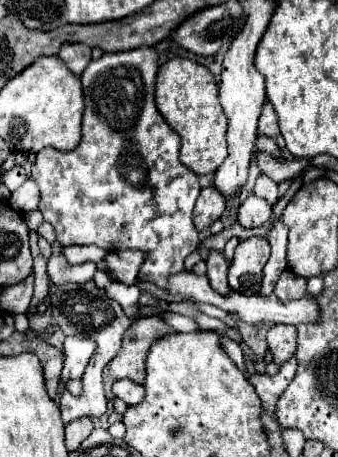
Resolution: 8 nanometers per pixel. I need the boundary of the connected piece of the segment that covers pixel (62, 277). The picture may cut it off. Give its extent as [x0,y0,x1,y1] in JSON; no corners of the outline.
[48,245,92,287]

